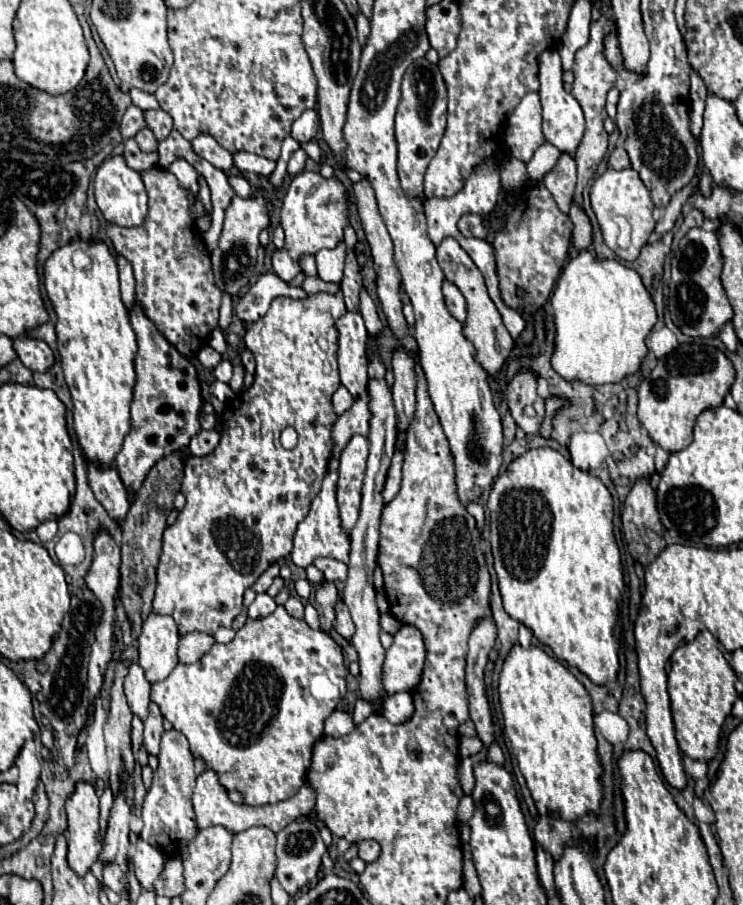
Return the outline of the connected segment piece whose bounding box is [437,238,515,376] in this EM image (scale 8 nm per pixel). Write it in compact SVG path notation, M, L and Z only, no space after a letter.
M445 238L439 246L437 246L437 260L441 270L445 272L445 278L449 278L453 284L457 284L457 288L463 292L465 300L467 300L467 322L465 322L465 336L473 342L475 350L477 350L477 362L481 362L481 366L489 372L489 374L497 374L505 362L505 358L511 354L513 350L513 338L509 336L507 328L501 322L501 316L495 308L495 304L491 302L487 288L485 288L485 280L483 274L479 272L479 268L475 266L475 262L469 258L469 254L459 246L459 242L455 238Z

